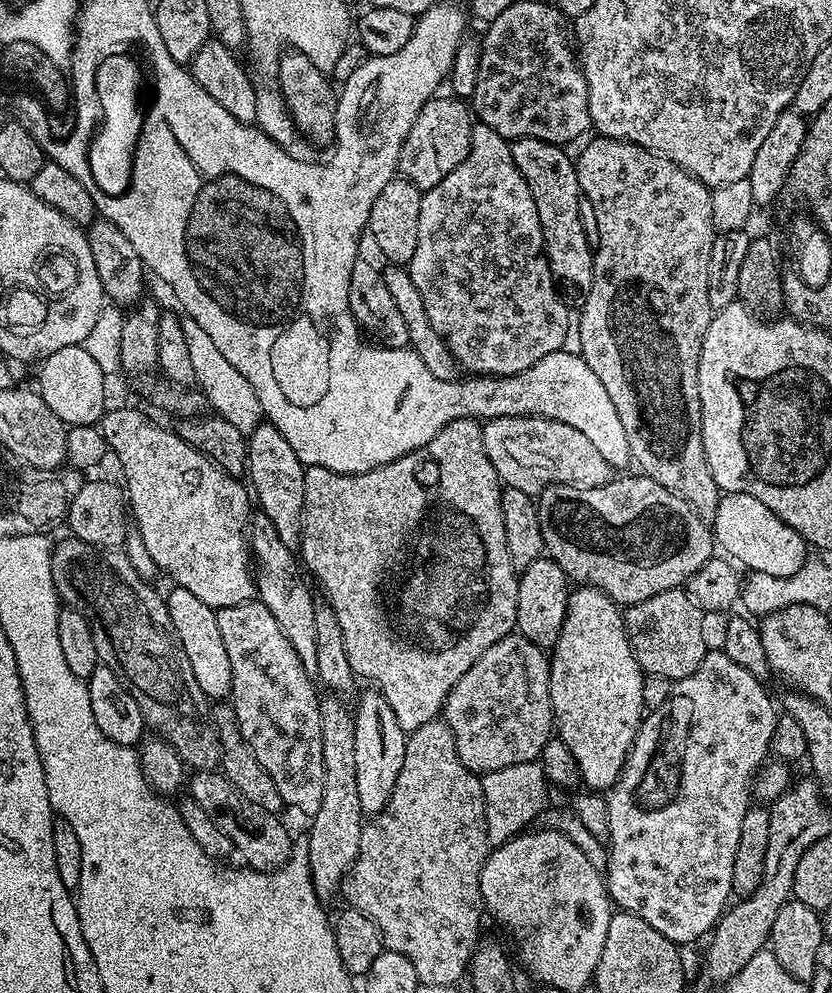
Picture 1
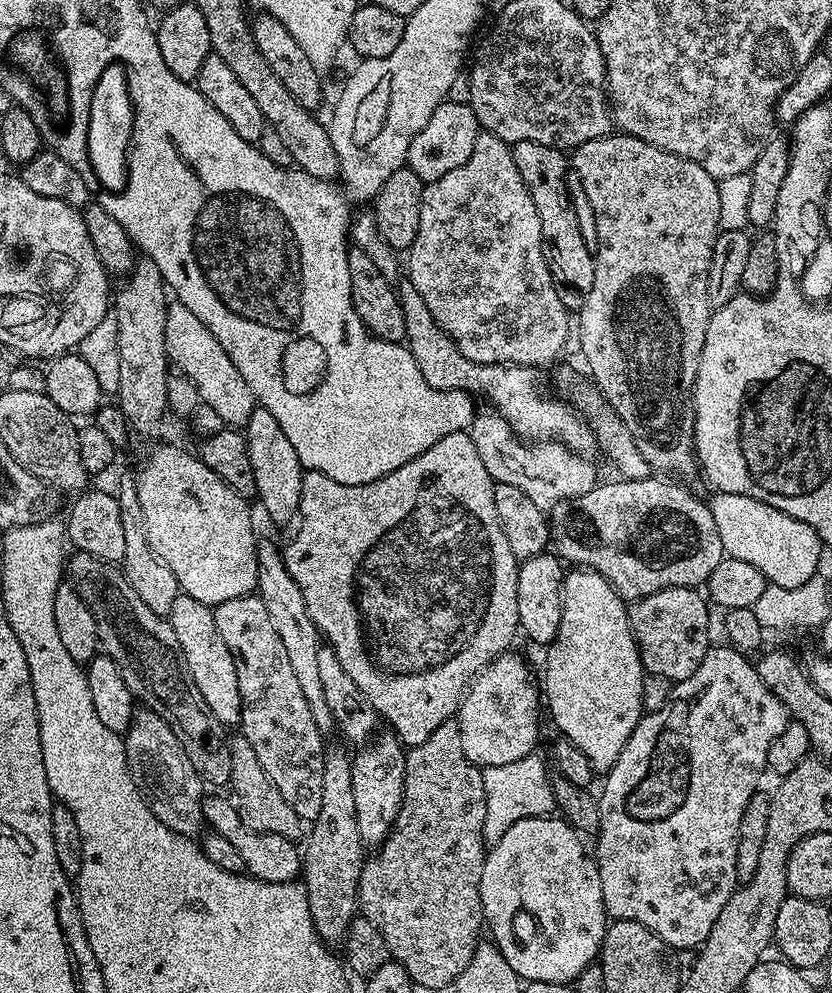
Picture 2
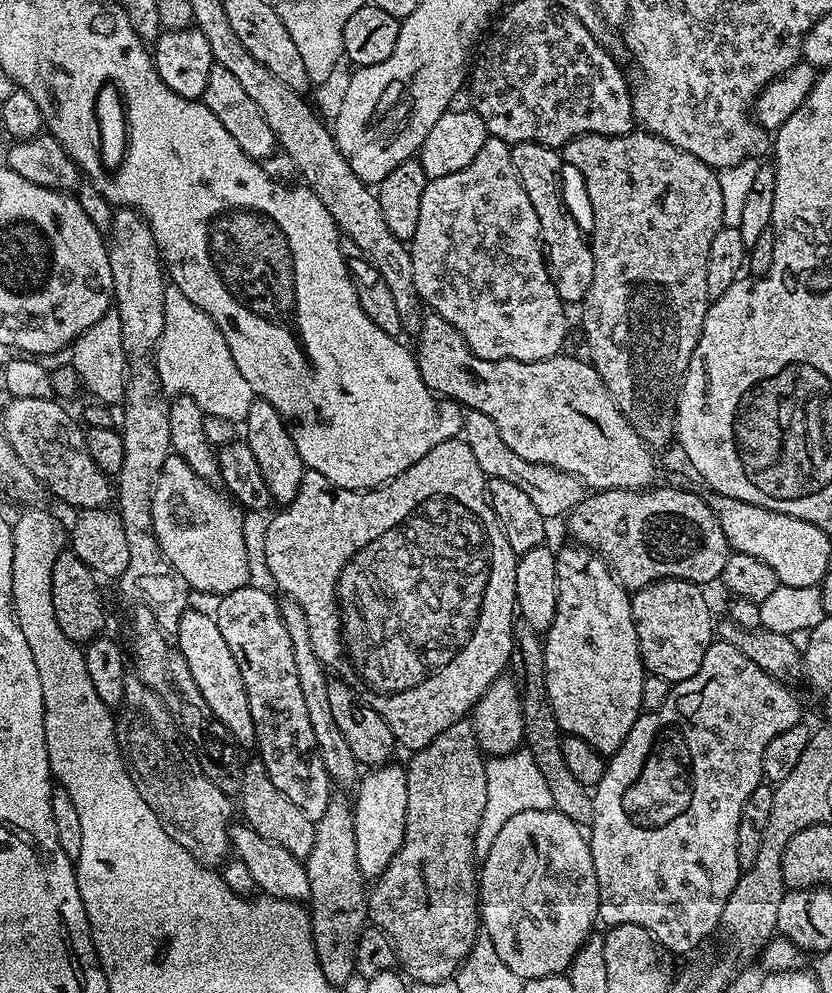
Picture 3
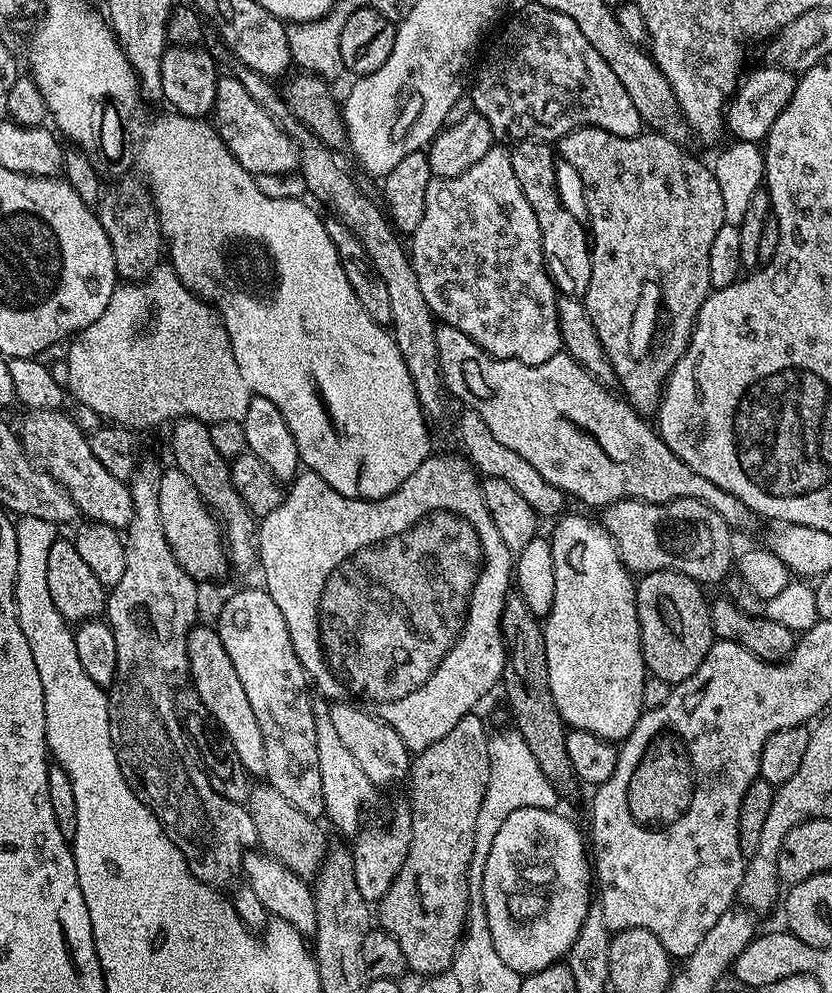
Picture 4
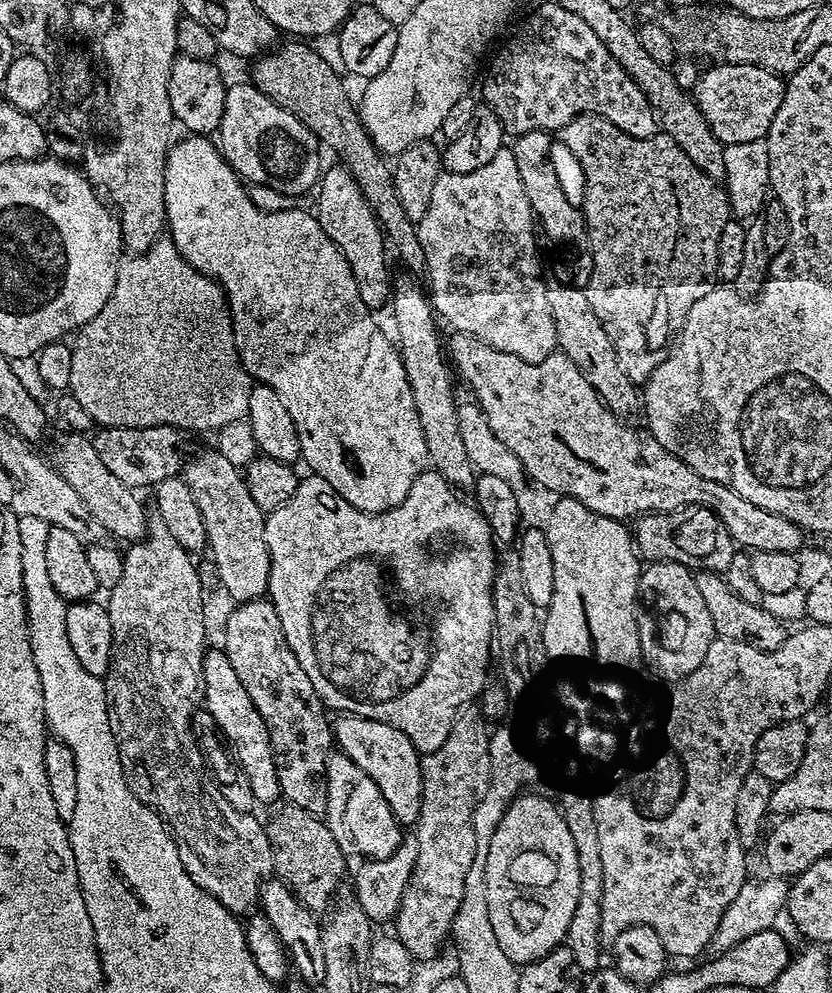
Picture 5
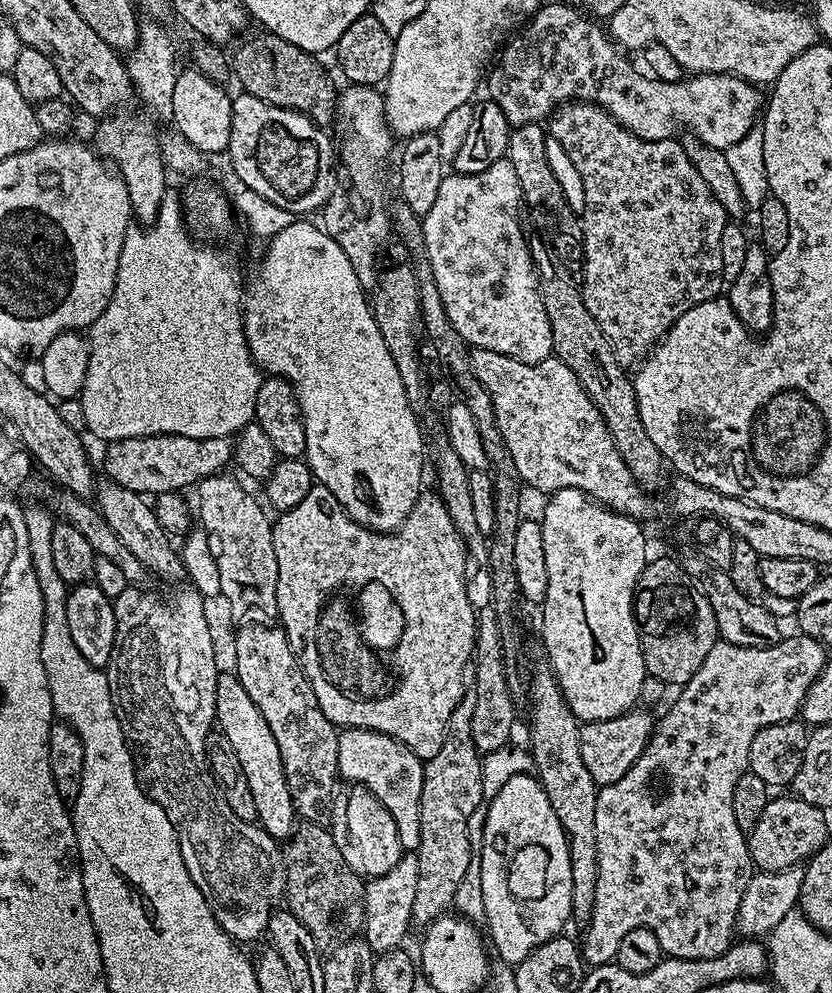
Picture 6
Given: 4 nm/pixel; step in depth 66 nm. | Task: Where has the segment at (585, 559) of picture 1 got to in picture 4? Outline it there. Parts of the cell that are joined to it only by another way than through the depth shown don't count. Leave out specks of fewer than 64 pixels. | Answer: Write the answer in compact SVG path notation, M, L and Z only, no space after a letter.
M619 500L613 504L607 505L603 509L602 525L612 536L612 539L616 542L616 547L620 549L620 560L624 563L624 567L633 574L643 574L645 572L657 572L658 570L674 570L675 572L681 572L689 576L691 580L695 580L697 584L701 586L709 586L708 584L716 584L719 582L727 581L730 573L734 568L734 552L732 556L732 536L734 536L733 529L728 527L728 523L720 517L715 510L710 506L706 506L702 502L697 500L671 500L665 504L651 504L645 500Z

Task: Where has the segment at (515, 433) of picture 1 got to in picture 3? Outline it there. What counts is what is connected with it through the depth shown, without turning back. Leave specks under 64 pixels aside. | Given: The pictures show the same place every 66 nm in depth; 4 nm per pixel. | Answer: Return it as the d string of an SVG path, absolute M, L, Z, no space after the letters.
M465 411L462 439L470 446L470 451L474 453L478 466L482 466L485 477L506 478L506 482L514 482L514 486L519 486L533 500L534 506L538 506L538 514L542 514L545 518L560 515L563 517L585 498L586 489L578 478L557 468L526 462L526 458L518 458L518 454L514 454L514 450L510 450L510 446L502 442L502 434L498 426L494 426L494 422L486 418L486 414Z

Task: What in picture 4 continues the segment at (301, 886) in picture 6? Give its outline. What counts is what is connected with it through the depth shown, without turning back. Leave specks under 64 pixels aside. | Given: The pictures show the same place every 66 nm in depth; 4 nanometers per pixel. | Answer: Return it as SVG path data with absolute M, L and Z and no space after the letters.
M266 782L255 785L246 805L250 818L254 822L254 830L259 847L273 856L282 866L294 870L303 880L311 881L320 871L325 856L330 851L330 843L324 837L317 821L311 816L302 814L298 806L293 806L287 798L282 798L278 790L274 790Z

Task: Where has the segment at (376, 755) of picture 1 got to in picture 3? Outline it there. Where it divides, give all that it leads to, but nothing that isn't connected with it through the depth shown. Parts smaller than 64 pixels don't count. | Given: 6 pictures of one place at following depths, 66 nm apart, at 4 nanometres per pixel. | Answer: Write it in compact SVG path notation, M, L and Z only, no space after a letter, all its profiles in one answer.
M389 762L383 766L372 766L359 777L355 785L356 800L352 804L354 818L354 847L358 854L358 870L366 878L381 876L390 866L394 854L404 841L406 830L406 778L403 763Z

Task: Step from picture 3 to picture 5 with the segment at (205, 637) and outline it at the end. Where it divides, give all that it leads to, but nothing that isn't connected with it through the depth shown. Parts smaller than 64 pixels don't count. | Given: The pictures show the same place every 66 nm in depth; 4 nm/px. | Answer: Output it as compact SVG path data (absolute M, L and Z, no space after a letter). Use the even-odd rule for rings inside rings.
M209 647L204 653L202 662L202 704L212 715L214 722L220 727L231 753L236 758L236 765L246 774L250 782L250 790L254 790L257 805L275 805L281 799L278 772L274 766L274 754L270 742L270 730L266 730L266 722L262 722L262 714L258 714L258 706L250 702L250 694L246 694L241 680L230 666L230 658L223 647ZM275 800L277 800L275 802Z

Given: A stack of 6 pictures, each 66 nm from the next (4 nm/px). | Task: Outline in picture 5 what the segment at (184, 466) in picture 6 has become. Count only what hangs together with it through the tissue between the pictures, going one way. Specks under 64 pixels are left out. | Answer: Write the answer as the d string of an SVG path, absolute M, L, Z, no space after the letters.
M163 424L153 428L100 428L97 436L91 437L94 450L98 450L98 459L106 465L106 470L118 478L127 488L141 490L140 488L151 489L153 486L168 480L172 476L180 476L186 463L184 456L185 433L179 428L171 428Z

